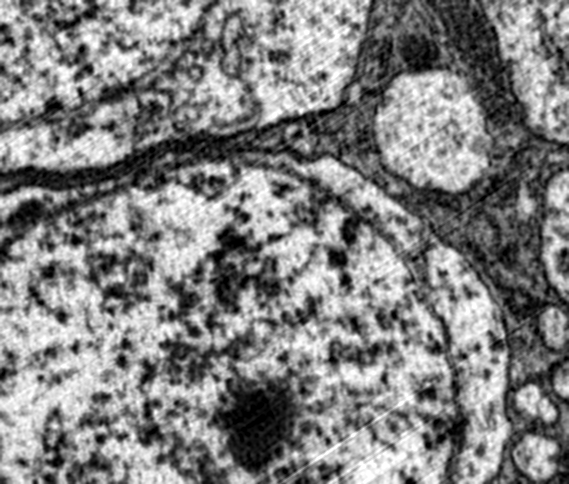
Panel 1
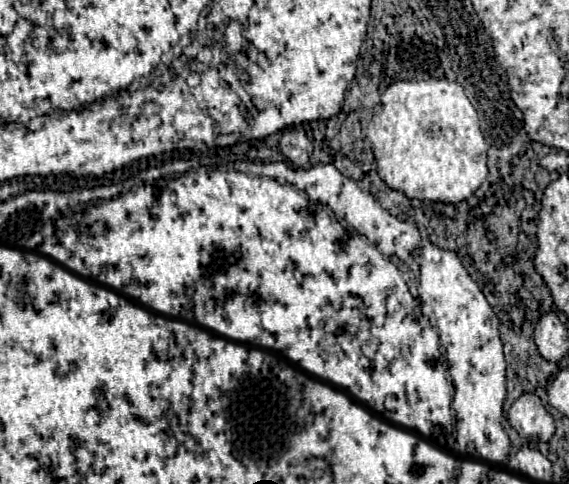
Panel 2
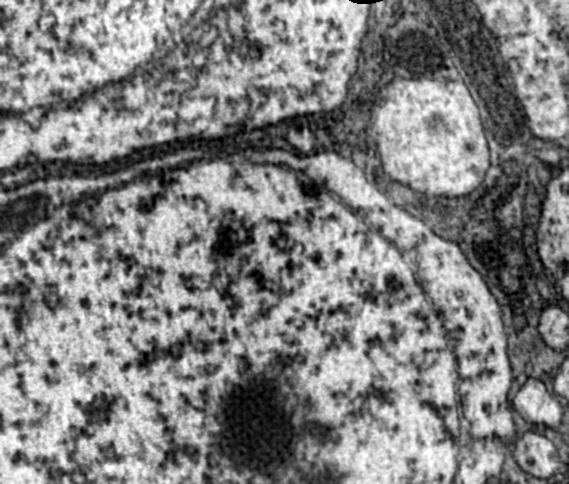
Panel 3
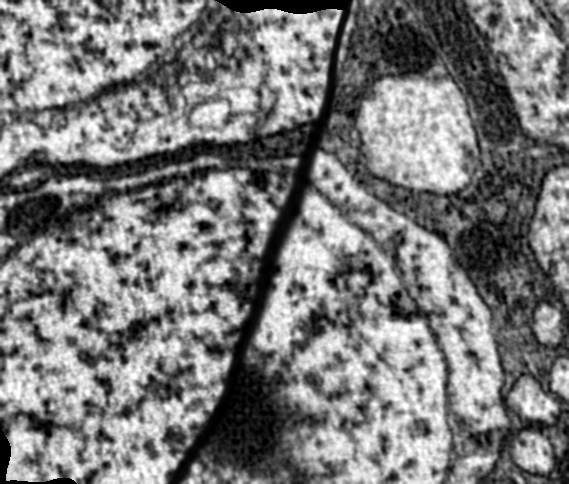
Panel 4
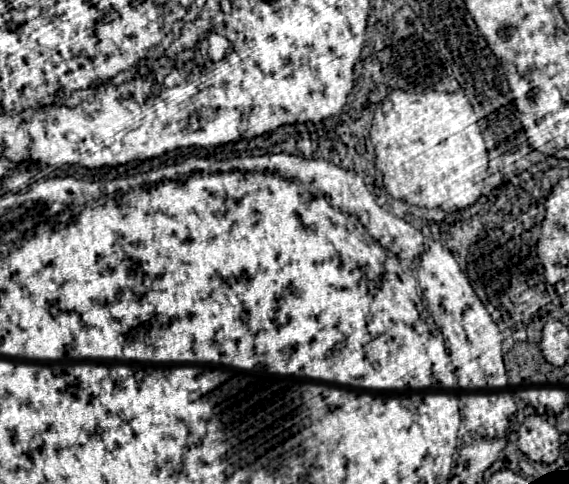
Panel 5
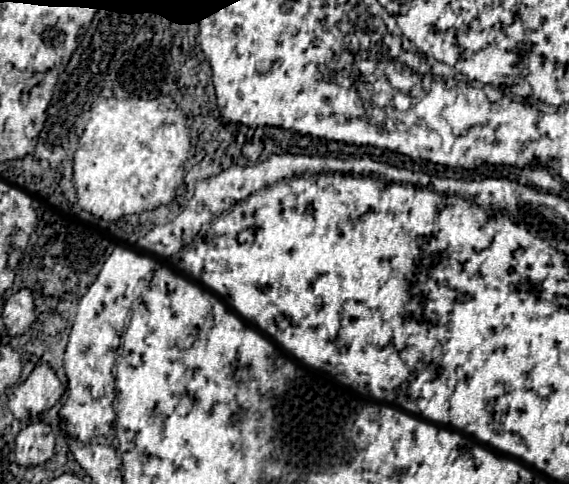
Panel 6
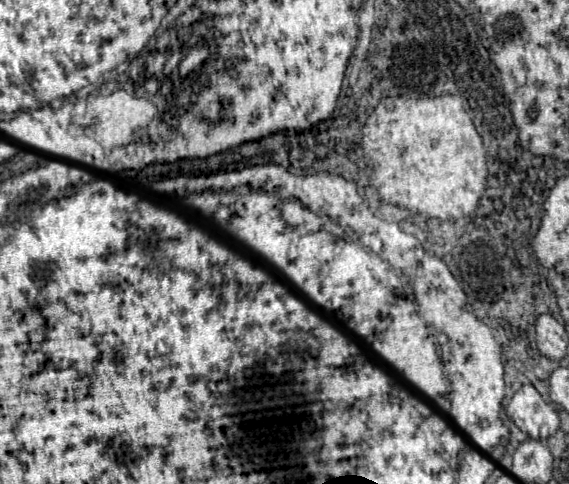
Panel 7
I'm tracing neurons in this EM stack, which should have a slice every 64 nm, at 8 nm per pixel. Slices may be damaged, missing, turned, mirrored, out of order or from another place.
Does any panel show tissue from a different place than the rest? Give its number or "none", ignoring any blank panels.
none

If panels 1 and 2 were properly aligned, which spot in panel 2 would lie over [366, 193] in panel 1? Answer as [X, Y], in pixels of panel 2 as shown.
[361, 205]

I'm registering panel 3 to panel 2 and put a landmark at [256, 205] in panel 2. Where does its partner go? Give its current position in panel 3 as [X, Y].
[261, 191]

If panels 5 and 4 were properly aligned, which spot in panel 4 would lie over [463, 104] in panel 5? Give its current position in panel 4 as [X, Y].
[452, 91]

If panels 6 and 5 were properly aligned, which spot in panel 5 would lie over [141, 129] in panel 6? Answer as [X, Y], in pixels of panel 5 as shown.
[420, 124]

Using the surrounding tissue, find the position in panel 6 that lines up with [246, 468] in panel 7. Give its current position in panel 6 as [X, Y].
[335, 471]

